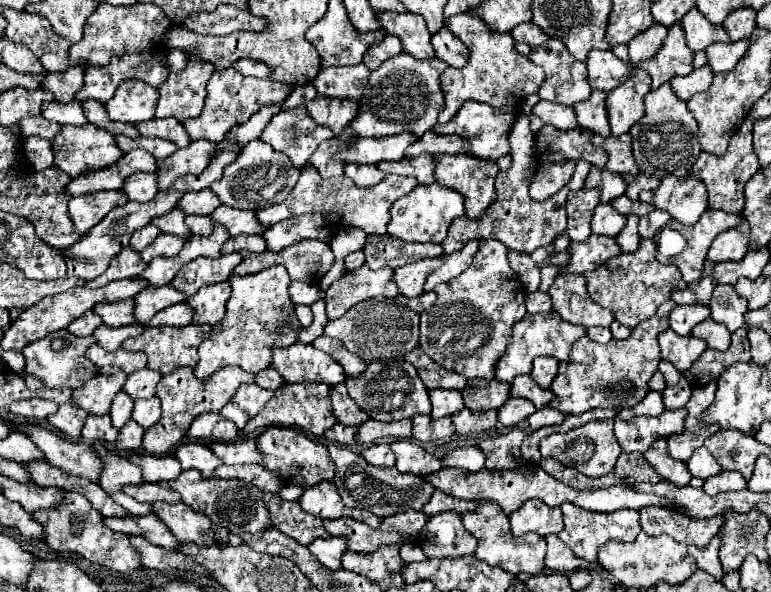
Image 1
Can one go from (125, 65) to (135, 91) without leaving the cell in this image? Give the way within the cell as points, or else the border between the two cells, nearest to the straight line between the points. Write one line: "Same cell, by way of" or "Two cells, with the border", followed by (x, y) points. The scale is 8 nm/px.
Two cells, with the border (105, 105), (114, 97), (118, 86), (124, 80), (136, 79), (146, 82), (150, 86), (157, 87)

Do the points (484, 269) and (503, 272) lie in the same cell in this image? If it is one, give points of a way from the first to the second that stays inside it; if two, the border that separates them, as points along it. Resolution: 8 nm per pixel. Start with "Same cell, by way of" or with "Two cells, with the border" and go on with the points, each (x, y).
Same cell, by way of (495, 267)

